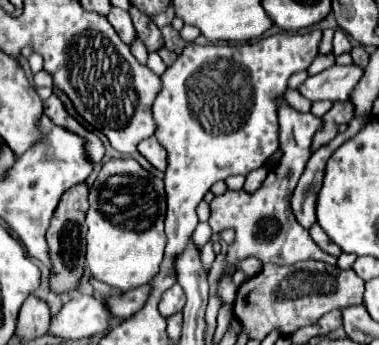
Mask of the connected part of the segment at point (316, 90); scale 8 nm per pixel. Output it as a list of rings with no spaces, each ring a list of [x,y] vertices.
[[[335,64],[315,76],[309,76],[297,90],[311,102],[349,100],[349,94],[361,76],[363,76],[363,70],[355,64],[351,64],[351,66]]]

